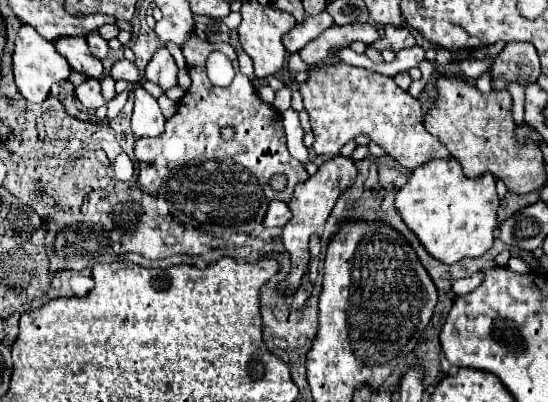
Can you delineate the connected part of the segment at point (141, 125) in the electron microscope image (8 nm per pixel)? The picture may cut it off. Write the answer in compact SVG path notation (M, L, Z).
M142 86L134 90L134 116L132 116L132 132L136 138L140 136L160 136L166 118L158 108L158 100L150 96Z

